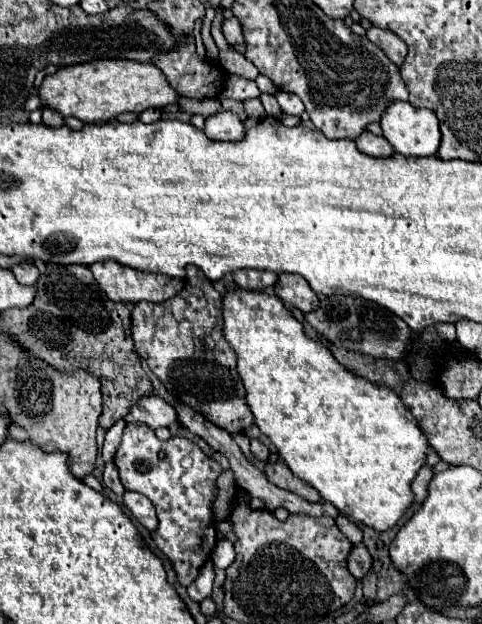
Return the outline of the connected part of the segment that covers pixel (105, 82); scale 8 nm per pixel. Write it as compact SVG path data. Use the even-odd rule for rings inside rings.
M90 60L86 64L72 64L70 68L58 68L54 74L44 76L40 88L38 88L38 98L42 100L44 108L56 110L60 116L74 116L82 120L84 124L98 124L98 122L108 122L116 118L118 114L124 112L142 112L146 108L162 108L168 104L178 102L176 90L168 84L166 76L162 76L162 70L148 62L134 62L134 60Z

